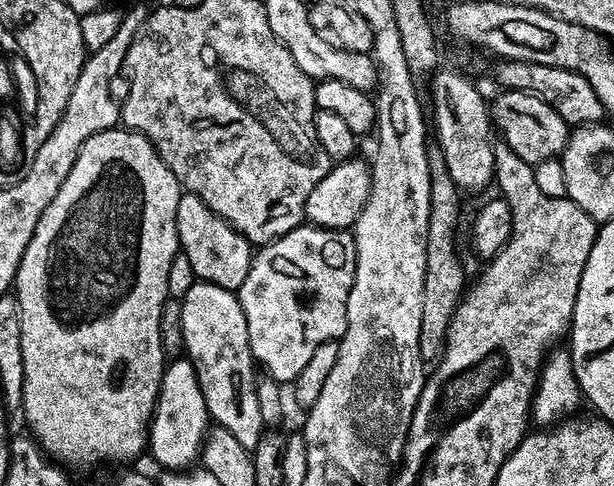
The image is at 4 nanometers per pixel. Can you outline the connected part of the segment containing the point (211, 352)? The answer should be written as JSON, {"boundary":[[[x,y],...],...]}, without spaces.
{"boundary":[[[195,282],[180,303],[183,352],[193,363],[205,408],[210,417],[229,430],[240,445],[250,450],[256,449],[267,425],[259,412],[256,393],[259,372],[255,367],[247,334],[247,318],[241,303],[230,289],[204,282]]]}

